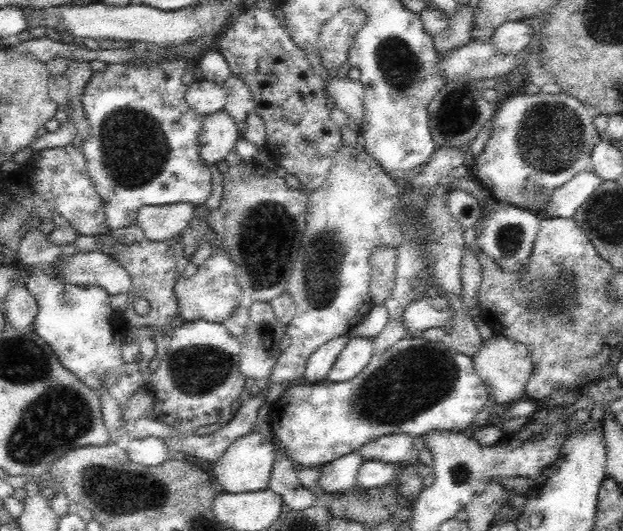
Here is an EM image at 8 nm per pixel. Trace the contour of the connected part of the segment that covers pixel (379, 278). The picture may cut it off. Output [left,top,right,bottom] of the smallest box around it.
[369,247,397,305]

